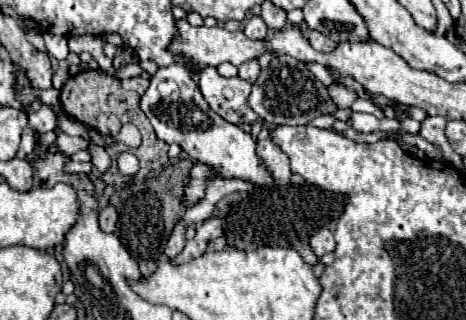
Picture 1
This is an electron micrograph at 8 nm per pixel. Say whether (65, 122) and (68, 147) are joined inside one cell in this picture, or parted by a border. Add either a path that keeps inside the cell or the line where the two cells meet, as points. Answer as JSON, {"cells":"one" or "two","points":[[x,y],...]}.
{"cells":"two","points":[[58,127],[68,135],[83,137],[84,139],[89,140]]}

